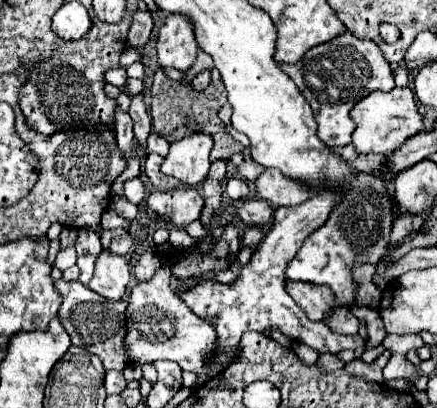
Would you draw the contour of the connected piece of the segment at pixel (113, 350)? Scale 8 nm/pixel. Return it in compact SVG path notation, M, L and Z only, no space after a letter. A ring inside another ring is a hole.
M56 281L56 289L62 295L62 307L60 307L60 319L66 331L70 333L72 345L78 345L86 349L88 353L100 357L104 369L116 369L124 371L130 365L130 357L126 357L126 301L106 301L104 297L96 295L88 287L84 287L80 281Z

